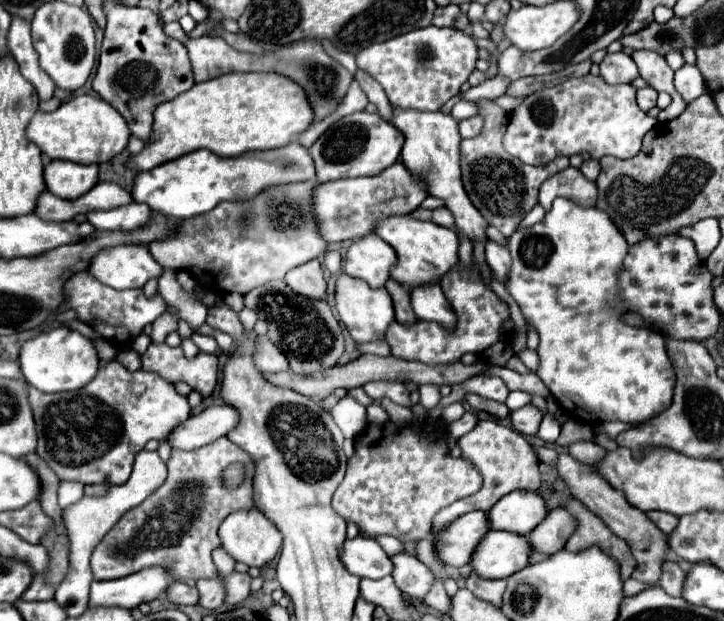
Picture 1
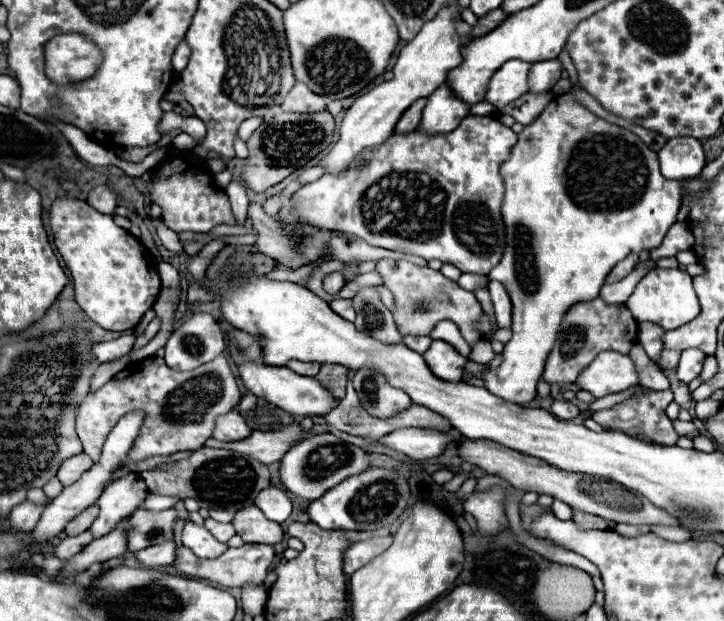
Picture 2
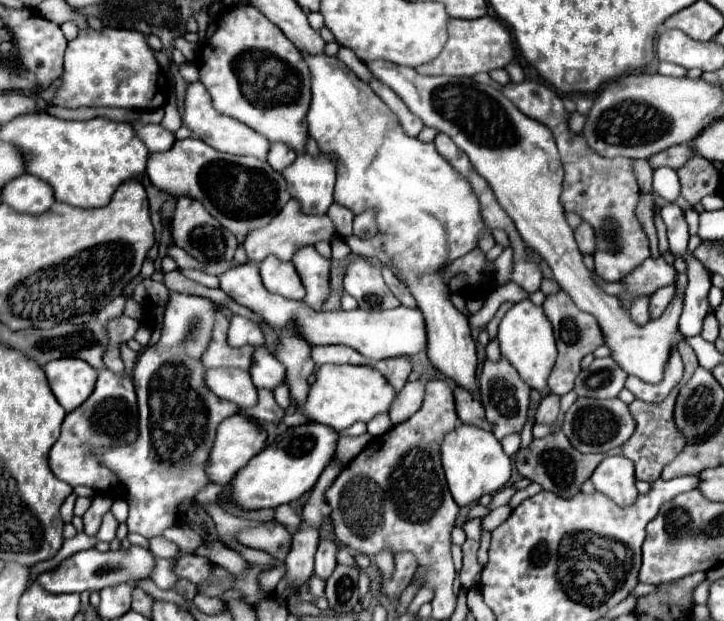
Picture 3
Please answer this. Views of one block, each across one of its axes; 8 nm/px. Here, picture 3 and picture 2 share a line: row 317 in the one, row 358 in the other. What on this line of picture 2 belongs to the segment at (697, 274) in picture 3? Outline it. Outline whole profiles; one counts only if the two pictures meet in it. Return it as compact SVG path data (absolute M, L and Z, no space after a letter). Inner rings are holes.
M698 348L684 350L682 358L680 358L680 364L676 368L676 374L678 374L680 382L688 384L690 380L694 380L700 374L702 366L704 366L704 358L706 358L706 354L702 350L698 350Z

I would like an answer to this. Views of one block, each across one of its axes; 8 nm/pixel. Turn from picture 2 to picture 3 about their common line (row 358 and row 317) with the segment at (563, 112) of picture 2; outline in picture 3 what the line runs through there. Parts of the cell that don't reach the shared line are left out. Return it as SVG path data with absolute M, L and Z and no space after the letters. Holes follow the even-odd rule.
M522 300L514 304L498 326L498 344L500 344L502 356L516 368L520 378L530 388L544 390L546 394L550 394L546 380L556 362L556 340L552 334L552 326L540 306L532 304L530 300Z

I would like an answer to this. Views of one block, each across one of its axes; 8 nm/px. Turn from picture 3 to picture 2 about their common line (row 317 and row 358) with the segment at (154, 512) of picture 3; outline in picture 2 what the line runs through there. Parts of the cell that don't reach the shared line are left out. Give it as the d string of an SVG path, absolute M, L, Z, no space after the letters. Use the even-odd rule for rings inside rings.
M204 312L194 314L166 342L166 364L174 370L192 370L220 356L226 348L218 322Z

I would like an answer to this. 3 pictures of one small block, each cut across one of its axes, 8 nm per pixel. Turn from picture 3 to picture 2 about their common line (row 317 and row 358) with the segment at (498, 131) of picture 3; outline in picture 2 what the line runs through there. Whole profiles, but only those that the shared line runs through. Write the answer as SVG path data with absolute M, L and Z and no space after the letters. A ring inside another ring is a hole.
M662 350L662 356L660 360L656 362L662 370L672 370L678 366L678 360L680 360L680 350ZM600 352L576 378L576 386L580 390L592 392L596 398L606 394L624 392L638 384L636 368L630 356L622 356L620 352Z

